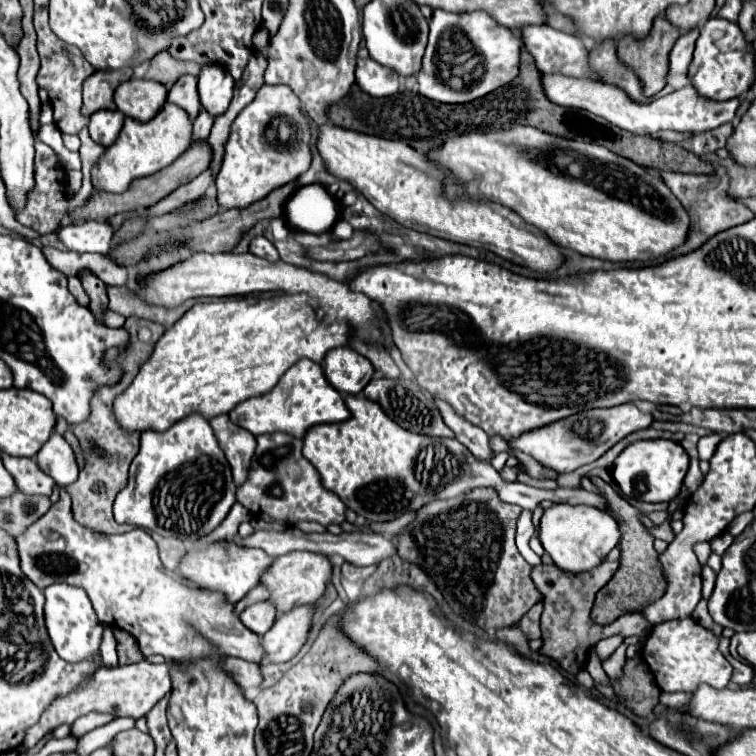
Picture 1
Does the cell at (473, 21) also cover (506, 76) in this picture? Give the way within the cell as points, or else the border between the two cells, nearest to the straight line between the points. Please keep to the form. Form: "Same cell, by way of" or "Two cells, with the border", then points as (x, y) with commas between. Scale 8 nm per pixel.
Same cell, by way of (474, 22), (490, 62)

